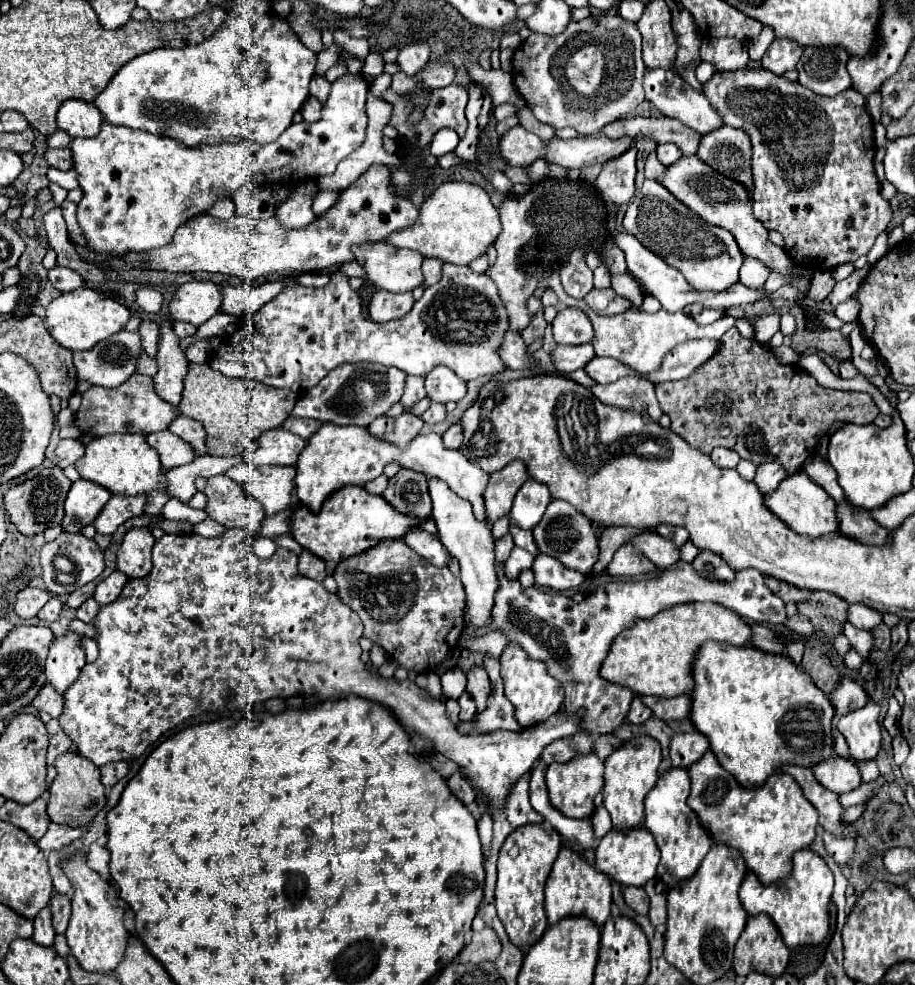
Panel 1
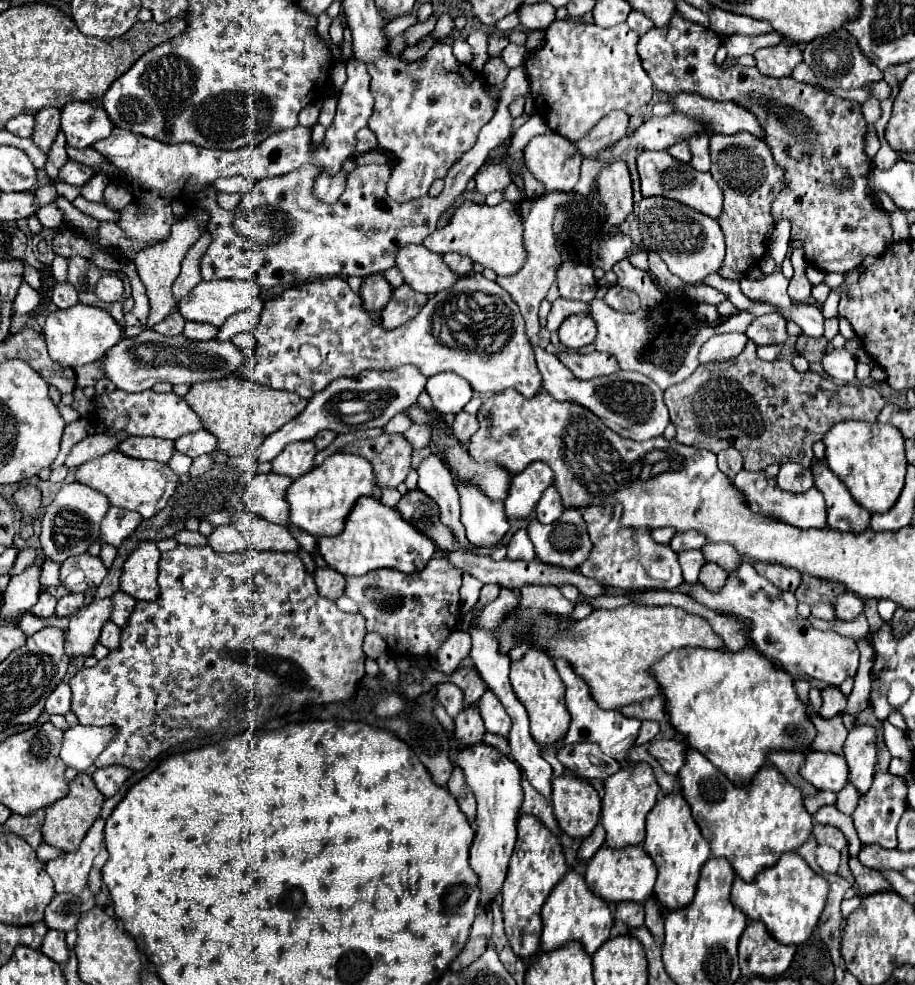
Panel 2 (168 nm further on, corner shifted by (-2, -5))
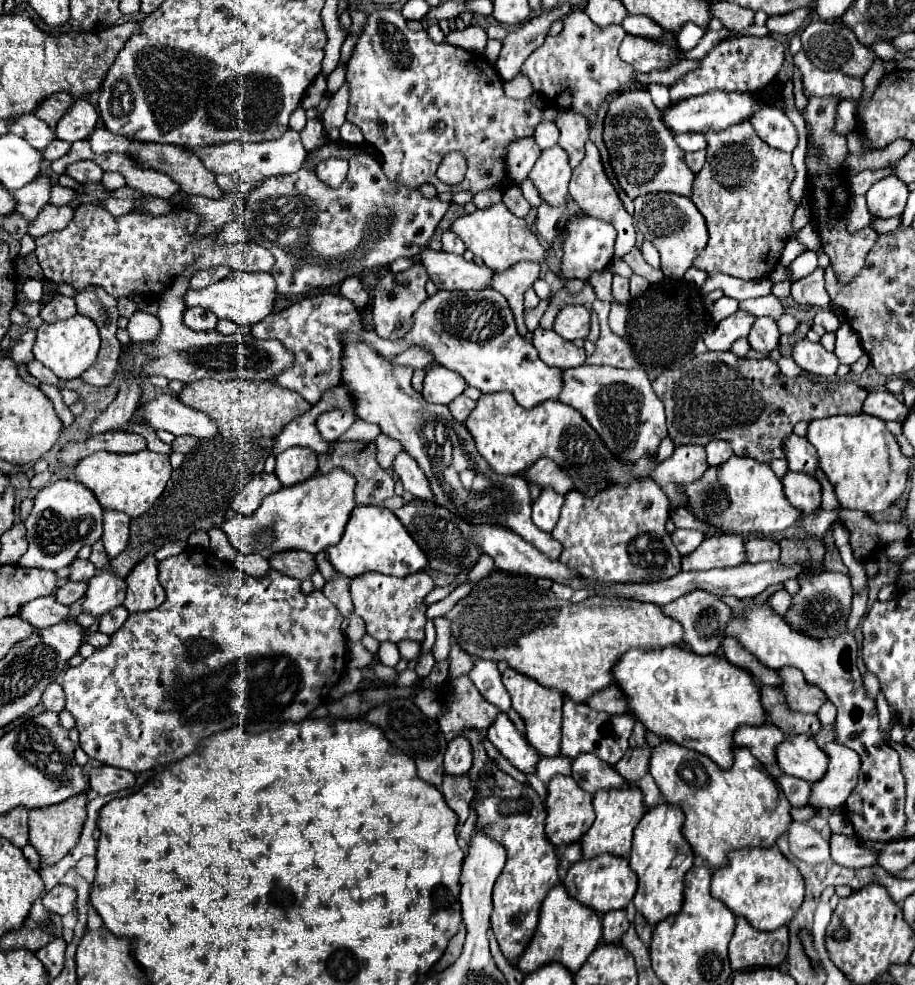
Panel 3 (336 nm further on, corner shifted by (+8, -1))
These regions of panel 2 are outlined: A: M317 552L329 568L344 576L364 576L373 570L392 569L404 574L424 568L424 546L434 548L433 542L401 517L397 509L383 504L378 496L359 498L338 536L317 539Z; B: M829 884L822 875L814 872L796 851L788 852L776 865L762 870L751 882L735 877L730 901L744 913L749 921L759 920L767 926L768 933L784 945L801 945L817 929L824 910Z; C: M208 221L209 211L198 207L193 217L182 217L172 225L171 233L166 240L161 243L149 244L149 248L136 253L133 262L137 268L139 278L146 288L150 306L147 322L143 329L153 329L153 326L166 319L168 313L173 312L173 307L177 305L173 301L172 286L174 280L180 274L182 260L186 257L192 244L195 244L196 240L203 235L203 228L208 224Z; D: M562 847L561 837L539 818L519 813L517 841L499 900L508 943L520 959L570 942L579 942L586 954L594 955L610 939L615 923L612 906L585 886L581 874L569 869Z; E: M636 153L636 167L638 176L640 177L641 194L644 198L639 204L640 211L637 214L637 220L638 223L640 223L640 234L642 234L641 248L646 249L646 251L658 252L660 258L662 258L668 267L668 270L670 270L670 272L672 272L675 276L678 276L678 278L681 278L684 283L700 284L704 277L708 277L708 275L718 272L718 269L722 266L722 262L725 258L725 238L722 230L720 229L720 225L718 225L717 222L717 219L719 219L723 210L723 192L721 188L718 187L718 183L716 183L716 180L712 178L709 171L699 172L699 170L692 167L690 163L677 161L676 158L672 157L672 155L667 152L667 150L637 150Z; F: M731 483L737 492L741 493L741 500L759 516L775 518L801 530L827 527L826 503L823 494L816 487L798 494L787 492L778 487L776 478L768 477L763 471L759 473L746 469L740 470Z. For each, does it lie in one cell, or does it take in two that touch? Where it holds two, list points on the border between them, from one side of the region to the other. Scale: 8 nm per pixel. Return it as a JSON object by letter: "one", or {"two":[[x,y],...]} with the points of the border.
{"A":"one","B":"one","C":"one","D":{"two":[[569,869],[551,889],[541,905],[540,919],[542,928],[539,939],[540,950]]},"E":{"two":[[644,198],[654,195],[670,197],[716,219]]},"F":"one"}

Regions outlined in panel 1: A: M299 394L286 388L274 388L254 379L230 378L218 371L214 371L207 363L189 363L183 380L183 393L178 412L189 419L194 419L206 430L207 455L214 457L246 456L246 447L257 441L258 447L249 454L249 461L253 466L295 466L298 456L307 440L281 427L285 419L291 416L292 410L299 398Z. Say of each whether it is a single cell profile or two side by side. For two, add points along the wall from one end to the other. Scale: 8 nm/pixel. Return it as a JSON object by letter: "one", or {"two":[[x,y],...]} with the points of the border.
{"A":{"two":[[280,427],[276,426],[265,430],[254,439]]}}

